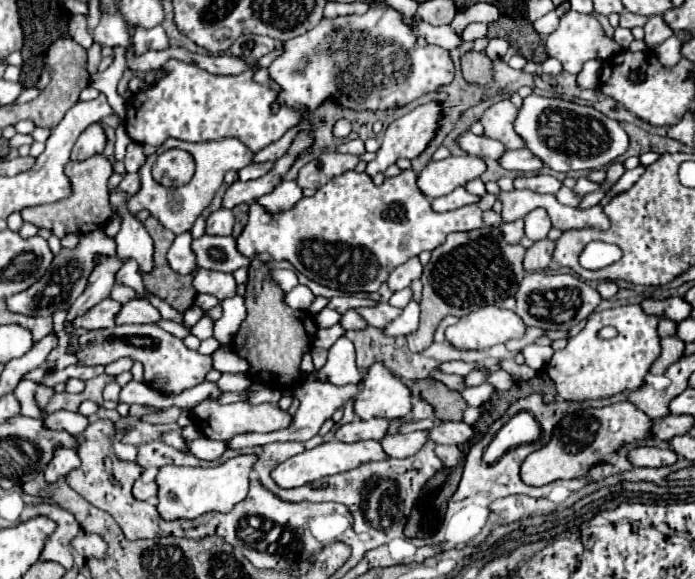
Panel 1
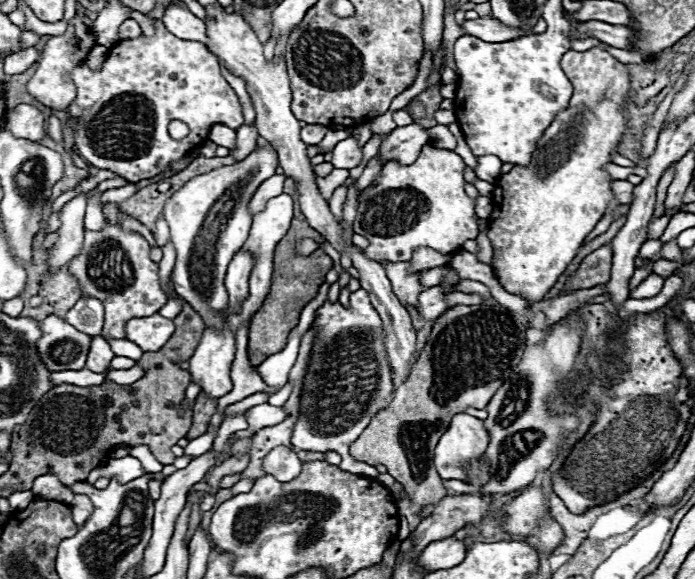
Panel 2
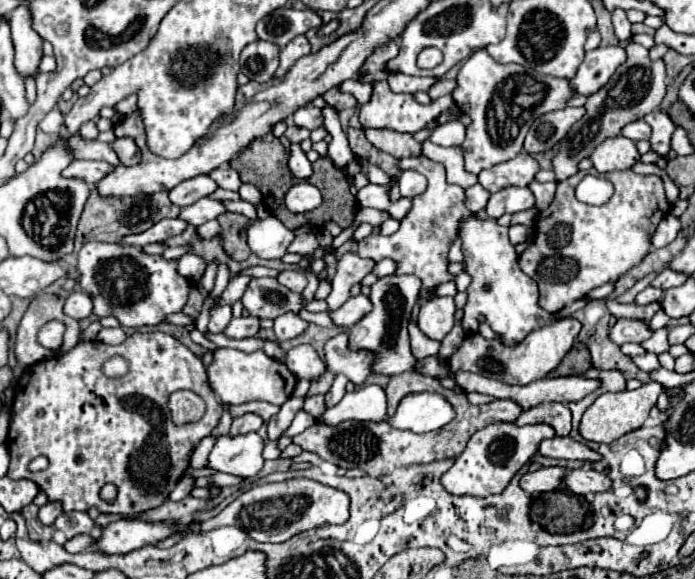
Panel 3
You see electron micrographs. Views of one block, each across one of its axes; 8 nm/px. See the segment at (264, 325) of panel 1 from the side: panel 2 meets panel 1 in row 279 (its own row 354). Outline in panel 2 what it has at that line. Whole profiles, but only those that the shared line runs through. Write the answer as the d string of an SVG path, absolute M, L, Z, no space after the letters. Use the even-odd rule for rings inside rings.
M288 178L284 182L284 192L290 194L294 198L294 202L296 202L294 218L292 218L292 224L290 224L286 236L276 244L276 250L274 250L272 290L266 296L262 308L250 320L250 328L248 328L248 356L250 356L252 366L262 364L268 356L280 352L286 346L286 336L298 324L298 316L300 316L302 308L318 294L318 288L326 280L326 272L332 268L332 258L322 248L314 250L308 256L296 254L296 244L300 240L312 238L314 242L322 244L324 238L306 222L306 216L302 214L302 210L298 206L298 190L296 190L296 182L292 178Z

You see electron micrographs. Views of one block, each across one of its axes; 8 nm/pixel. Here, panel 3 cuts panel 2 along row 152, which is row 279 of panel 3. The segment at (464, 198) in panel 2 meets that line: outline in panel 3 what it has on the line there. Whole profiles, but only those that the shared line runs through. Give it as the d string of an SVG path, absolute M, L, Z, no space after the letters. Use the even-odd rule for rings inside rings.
M425 156L403 158L399 163L400 171L415 170L427 178L426 191L413 198L410 212L400 222L400 228L390 234L370 234L360 240L358 254L362 258L372 258L374 262L380 262L384 258L392 258L396 262L394 274L414 274L422 280L420 288L420 302L426 302L434 296L436 288L444 282L456 280L454 274L448 272L448 250L450 244L460 234L460 222L472 216L472 212L466 208L466 196L464 190L446 182L446 170L442 164L433 162Z

